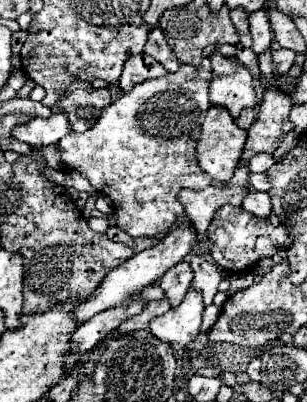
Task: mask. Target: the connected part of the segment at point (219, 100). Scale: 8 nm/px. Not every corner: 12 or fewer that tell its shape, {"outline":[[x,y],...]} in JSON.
{"outline":[[212,52],[210,104],[234,118],[254,108],[252,76]]}

